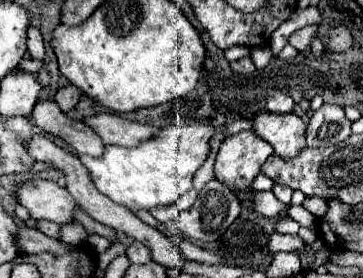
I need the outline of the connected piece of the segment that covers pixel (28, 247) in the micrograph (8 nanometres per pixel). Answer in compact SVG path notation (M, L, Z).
M20 229L18 235L18 245L22 251L26 253L54 253L54 255L64 255L72 251L72 245L60 241L60 239L52 239L44 233L40 233L38 229Z

